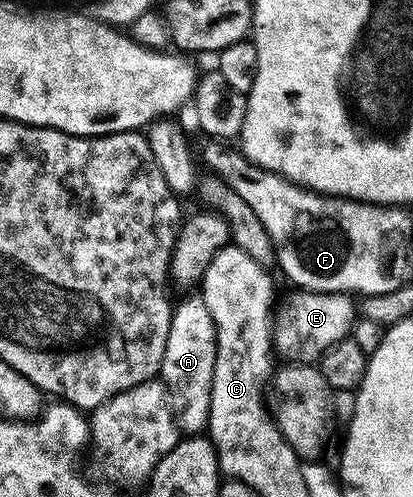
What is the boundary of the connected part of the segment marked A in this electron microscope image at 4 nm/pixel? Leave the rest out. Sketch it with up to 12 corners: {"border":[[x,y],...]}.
{"border":[[202,295],[174,305],[159,376],[180,429],[207,427],[217,326]]}

